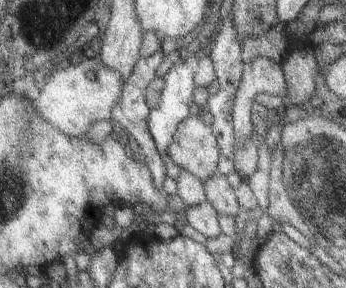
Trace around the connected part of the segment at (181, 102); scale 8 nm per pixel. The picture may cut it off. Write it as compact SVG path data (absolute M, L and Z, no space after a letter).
M191 61L174 62L169 67L169 70L163 74L163 88L161 94L157 98L157 104L148 110L146 118L146 126L151 138L153 139L155 148L163 162L167 159L167 146L173 138L173 133L179 122L183 118L187 118L194 113L192 107L193 89L196 87L192 79L193 65Z

